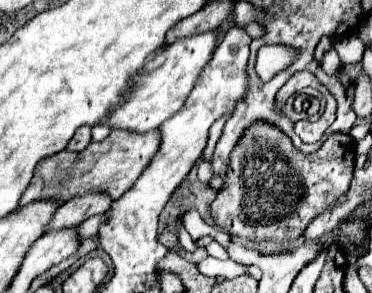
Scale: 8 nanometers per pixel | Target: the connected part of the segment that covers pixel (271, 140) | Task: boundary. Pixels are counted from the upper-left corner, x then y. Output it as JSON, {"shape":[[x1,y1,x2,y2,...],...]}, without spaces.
{"shape":[[254,122,230,152,224,188,212,202,214,222,252,242,264,238,296,240,312,218,348,190,354,172,354,148,354,140,338,132,328,136,316,152,302,154,274,124]]}

